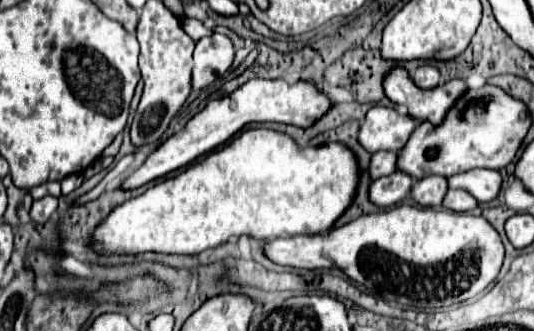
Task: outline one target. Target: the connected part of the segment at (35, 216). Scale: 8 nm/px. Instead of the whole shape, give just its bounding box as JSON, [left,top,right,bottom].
[29,196,57,224]

